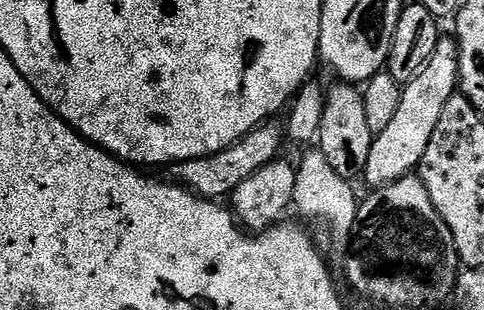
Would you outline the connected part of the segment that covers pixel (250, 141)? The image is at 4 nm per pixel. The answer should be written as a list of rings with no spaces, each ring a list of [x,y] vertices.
[[[269,120],[262,126],[255,126],[249,134],[242,136],[242,140],[217,154],[175,163],[170,170],[171,181],[183,186],[185,190],[191,190],[199,198],[227,199],[234,192],[234,188],[238,188],[238,184],[243,184],[247,178],[254,176],[258,168],[266,168],[266,164],[281,157],[283,150],[280,149],[286,146],[286,130],[278,123],[279,121]]]

